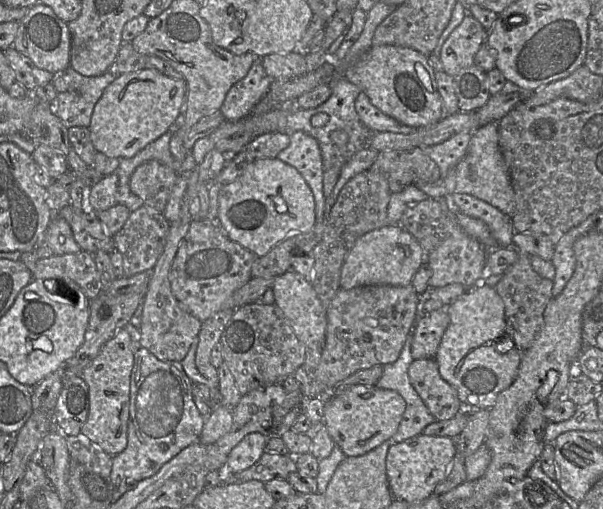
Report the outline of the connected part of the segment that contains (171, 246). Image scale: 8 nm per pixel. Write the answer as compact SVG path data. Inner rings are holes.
M187 190L182 200L178 219L170 223L164 251L150 274L148 289L144 297L142 323L139 328L141 345L162 361L182 361L201 330L202 322L186 311L171 291L170 271L179 246L192 222L189 212Z

